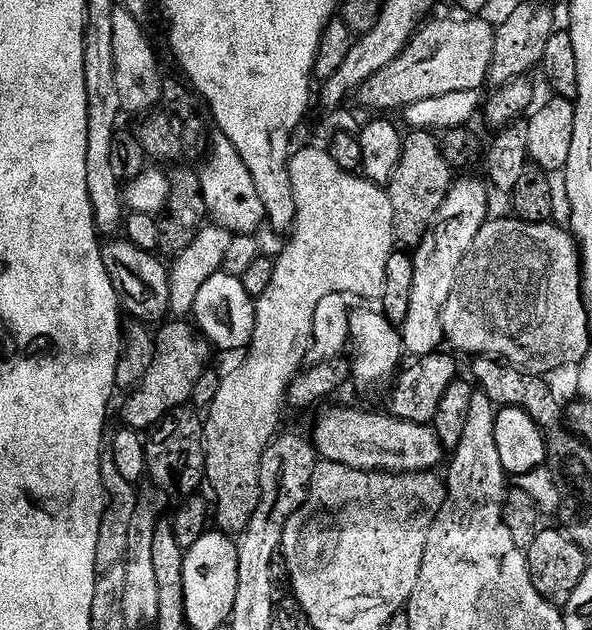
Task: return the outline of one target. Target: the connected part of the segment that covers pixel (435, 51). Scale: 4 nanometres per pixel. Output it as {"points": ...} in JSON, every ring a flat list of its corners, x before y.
{"points":[[485,18,461,19,465,20,426,23,391,66,379,70,379,74,366,80,357,91,355,100,361,103,360,107,373,114,393,114,389,112,410,108,415,102,427,102,427,98,484,89,495,54,497,34,494,25,489,25]]}

